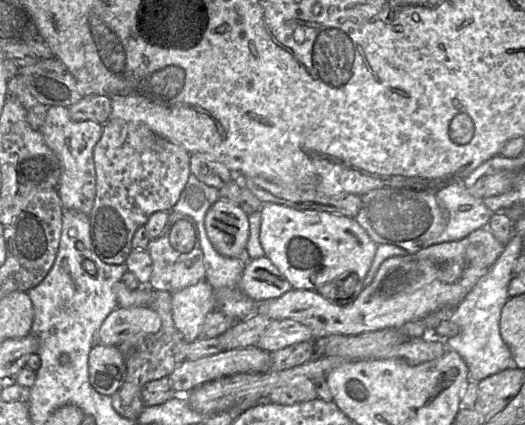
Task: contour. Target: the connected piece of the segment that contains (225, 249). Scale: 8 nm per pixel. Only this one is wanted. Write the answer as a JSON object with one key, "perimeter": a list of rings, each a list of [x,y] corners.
{"perimeter":[[[217,200],[208,209],[204,226],[210,243],[220,255],[238,258],[246,250],[249,219],[237,203]]]}

